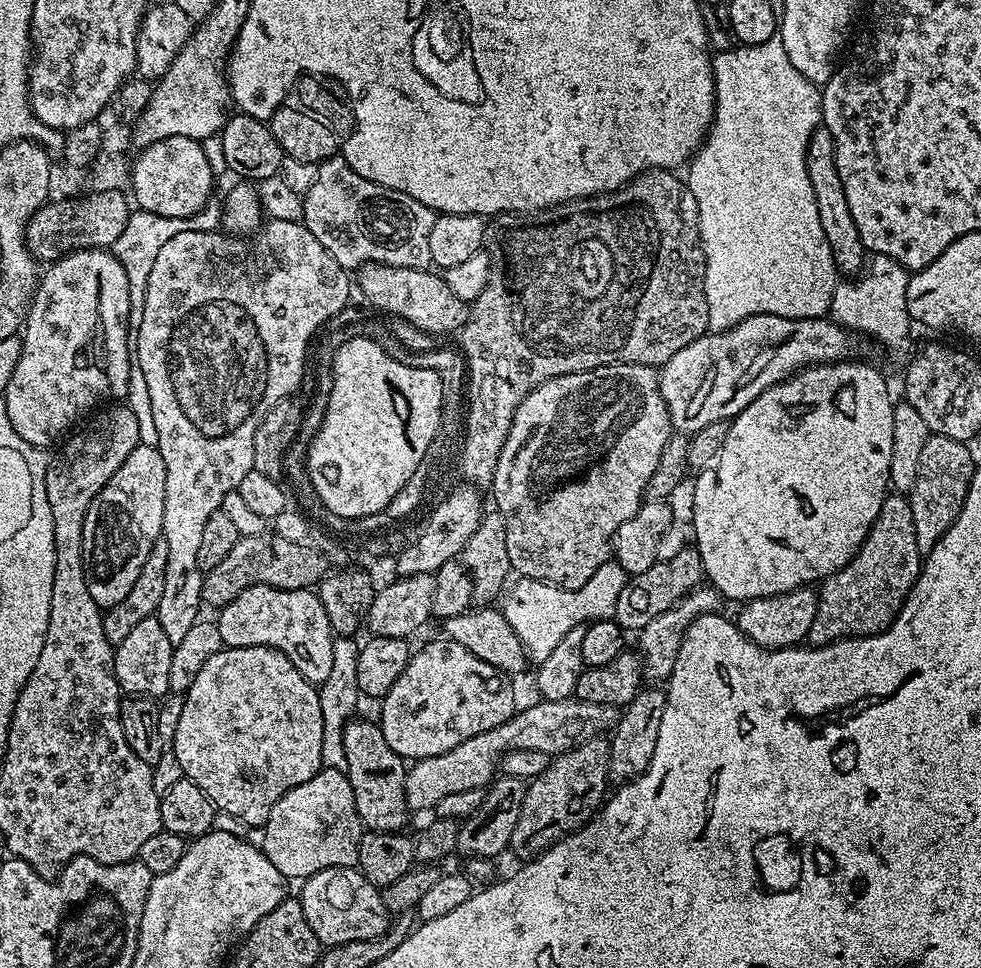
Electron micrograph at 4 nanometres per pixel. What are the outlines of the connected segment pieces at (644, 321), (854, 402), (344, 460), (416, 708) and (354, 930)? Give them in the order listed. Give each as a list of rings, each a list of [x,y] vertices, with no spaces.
[[[649,170],[632,177],[627,184],[612,192],[601,192],[598,196],[584,196],[581,200],[571,200],[556,204],[552,208],[542,208],[530,212],[502,212],[491,217],[484,225],[484,247],[492,260],[492,273],[486,282],[486,290],[471,301],[463,328],[459,329],[459,351],[466,361],[466,411],[463,413],[463,433],[458,447],[460,472],[469,485],[484,490],[494,478],[502,446],[510,434],[510,426],[518,406],[524,397],[530,395],[542,382],[566,374],[578,374],[594,370],[598,366],[611,364],[646,364],[663,366],[678,350],[690,346],[698,337],[709,331],[708,307],[704,293],[704,251],[700,245],[700,219],[698,202],[690,194],[687,183],[676,177],[672,170]]]
[[[851,359],[834,364],[813,364],[795,376],[788,377],[781,384],[770,386],[746,410],[732,417],[726,442],[716,456],[716,463],[703,469],[692,488],[692,532],[696,535],[694,546],[700,551],[707,583],[720,593],[725,601],[747,602],[777,596],[795,588],[815,585],[830,574],[842,570],[854,558],[864,544],[869,530],[874,526],[882,510],[882,502],[890,492],[891,470],[890,450],[894,446],[894,399],[888,393],[888,384],[876,368],[868,364],[852,364]]]
[[[351,338],[338,346],[332,356],[333,385],[325,420],[308,448],[307,467],[310,482],[326,510],[341,521],[380,516],[385,506],[402,490],[402,485],[420,464],[425,463],[428,447],[440,429],[443,386],[434,370],[418,370],[394,362],[378,342],[370,338]]]
[[[447,638],[432,640],[425,648],[420,648],[408,657],[406,670],[398,674],[398,682],[390,686],[388,693],[382,697],[384,704],[380,708],[378,723],[382,734],[386,734],[386,742],[390,742],[390,750],[394,750],[405,761],[415,762],[422,758],[430,758],[434,754],[446,754],[446,750],[454,750],[466,738],[474,738],[474,734],[482,734],[486,730],[494,730],[494,726],[502,726],[517,711],[516,692],[511,688],[509,677],[498,671],[490,662],[482,662],[466,646],[458,646],[458,642]]]
[[[359,867],[328,868],[305,879],[299,886],[302,914],[321,945],[362,942],[388,930],[390,914],[380,897],[381,889],[366,879]]]

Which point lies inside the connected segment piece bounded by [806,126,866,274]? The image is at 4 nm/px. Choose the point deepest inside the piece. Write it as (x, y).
(849, 251)

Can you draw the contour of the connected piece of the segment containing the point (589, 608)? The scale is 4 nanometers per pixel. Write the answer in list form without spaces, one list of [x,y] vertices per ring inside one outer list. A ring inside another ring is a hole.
[[[609,562],[598,566],[598,570],[594,570],[594,578],[578,590],[555,588],[553,584],[543,584],[540,580],[520,578],[516,585],[513,583],[507,589],[502,611],[514,634],[518,634],[529,661],[539,662],[549,657],[554,646],[574,626],[609,619],[615,613],[618,594],[622,594],[622,586],[626,586],[628,577],[629,573],[624,571],[622,565]]]

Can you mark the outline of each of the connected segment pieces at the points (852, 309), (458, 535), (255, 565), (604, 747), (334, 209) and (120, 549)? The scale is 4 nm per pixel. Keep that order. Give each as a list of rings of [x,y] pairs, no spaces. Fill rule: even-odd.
[[[873,255],[859,275],[837,283],[832,295],[831,319],[841,328],[847,328],[849,333],[861,332],[864,336],[873,336],[888,348],[902,347],[908,340],[908,327],[914,324],[906,306],[909,275],[908,269],[890,257]]]
[[[463,486],[456,488],[432,512],[432,521],[424,528],[424,533],[411,542],[394,558],[396,564],[395,575],[417,576],[426,574],[431,576],[436,573],[446,562],[457,559],[463,553],[466,542],[470,542],[470,534],[478,530],[481,518],[484,517],[486,505],[480,501],[481,493],[475,487]]]
[[[269,530],[253,536],[241,536],[238,542],[214,570],[204,573],[202,601],[213,610],[219,610],[255,584],[274,586],[282,590],[299,588],[315,589],[320,581],[328,575],[328,560],[316,548],[307,548],[304,544],[295,544],[288,536],[279,536],[275,530]]]
[[[593,737],[586,740],[570,751],[561,752],[549,761],[549,766],[542,774],[538,775],[525,787],[522,800],[522,809],[518,814],[517,825],[511,834],[509,851],[514,852],[521,861],[536,859],[541,853],[546,851],[549,846],[554,845],[564,836],[576,832],[582,825],[599,811],[603,805],[607,790],[606,782],[609,783],[609,741],[603,737]]]
[[[337,154],[324,160],[315,169],[316,177],[303,193],[303,223],[326,246],[326,250],[346,270],[359,270],[366,264],[385,264],[395,268],[423,268],[432,264],[430,258],[430,226],[434,226],[437,213],[422,202],[410,198],[410,194],[390,190],[378,182],[370,182],[362,178],[362,174],[354,174],[345,162],[343,155]]]
[[[145,444],[138,445],[118,466],[114,478],[102,486],[102,490],[94,498],[88,508],[86,522],[82,530],[82,550],[86,561],[86,586],[90,590],[90,598],[98,602],[101,610],[113,608],[126,594],[130,594],[138,574],[142,574],[142,566],[146,566],[146,558],[150,558],[150,550],[161,539],[164,531],[164,503],[166,502],[166,462],[162,462],[162,454],[156,448]]]

